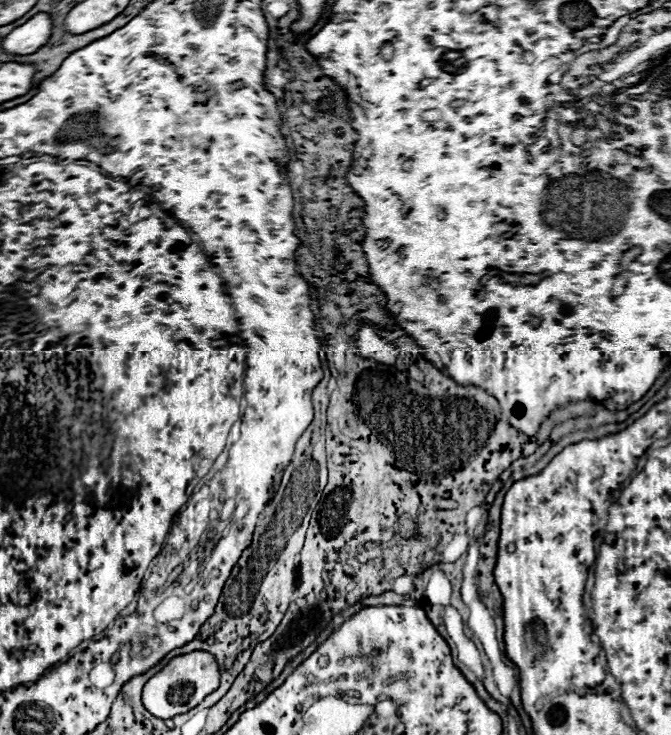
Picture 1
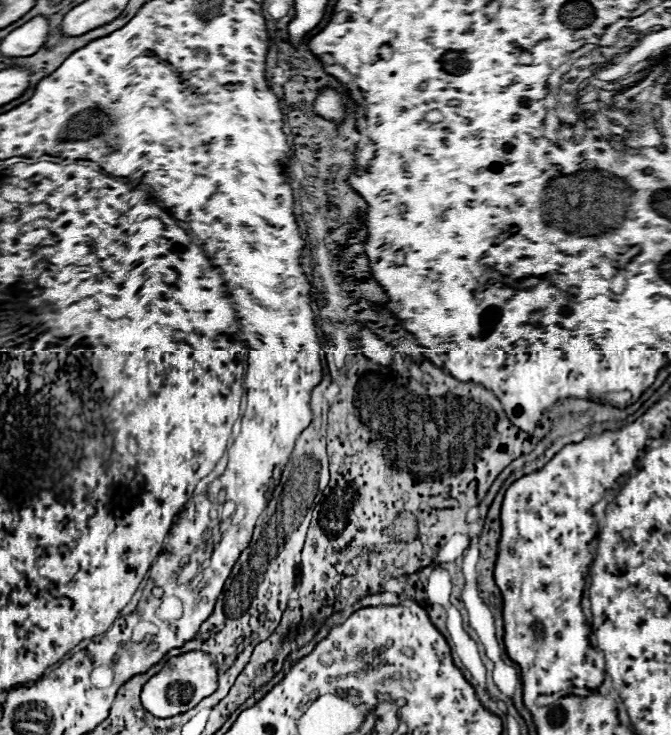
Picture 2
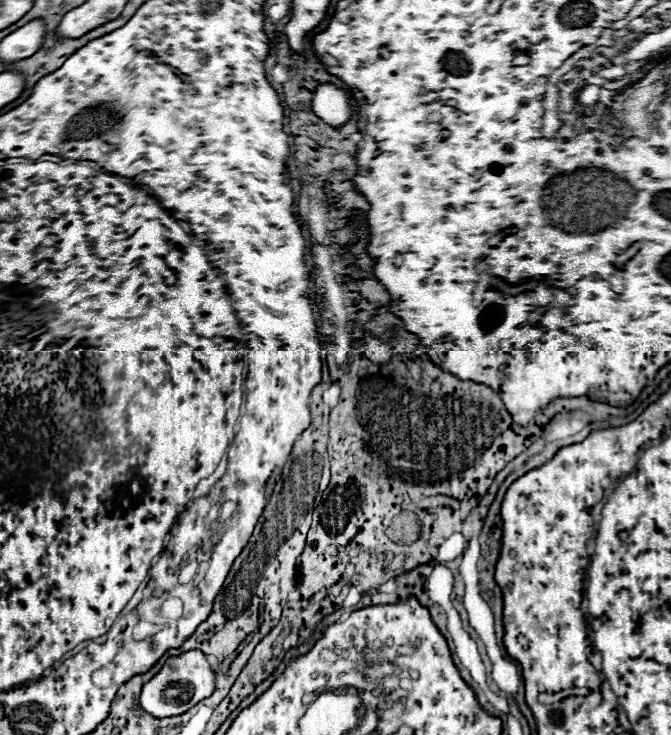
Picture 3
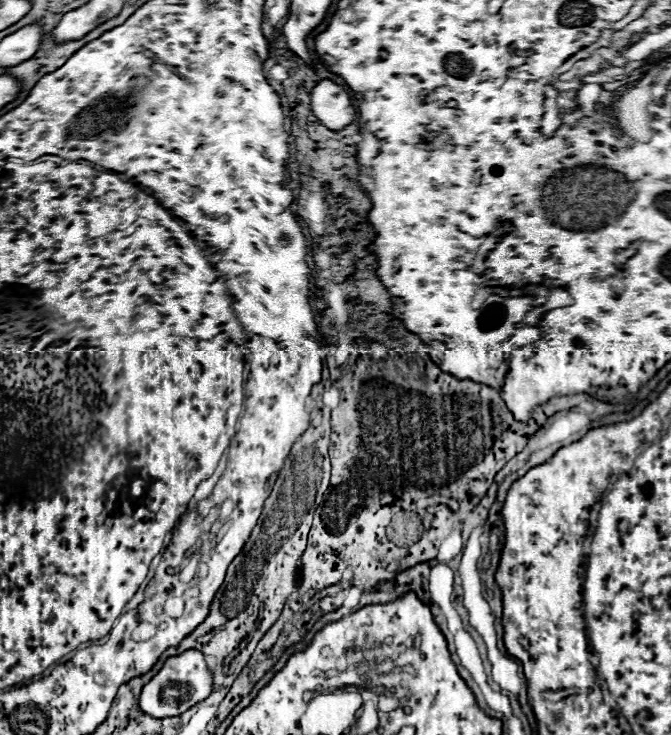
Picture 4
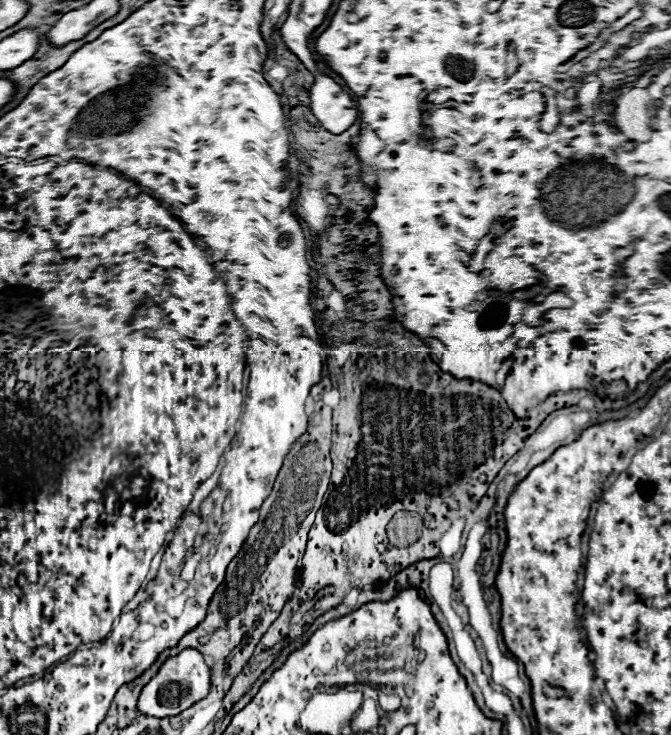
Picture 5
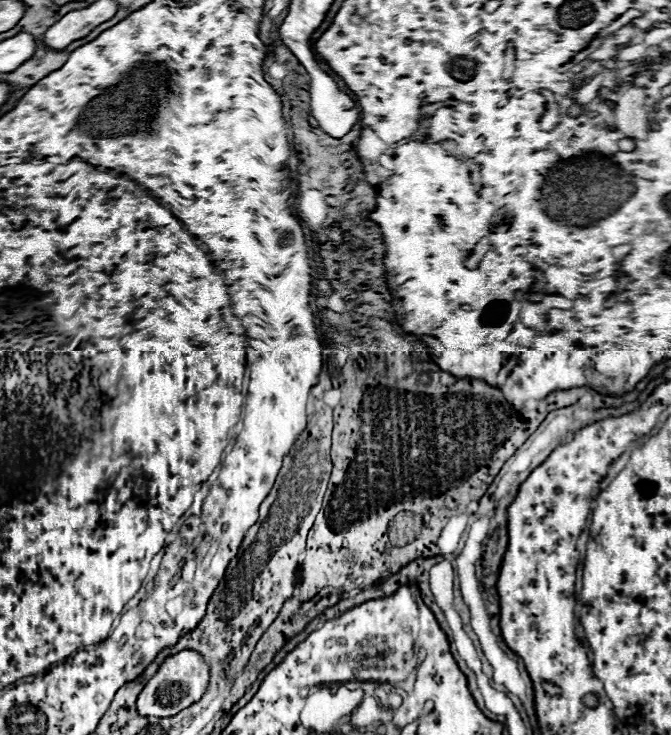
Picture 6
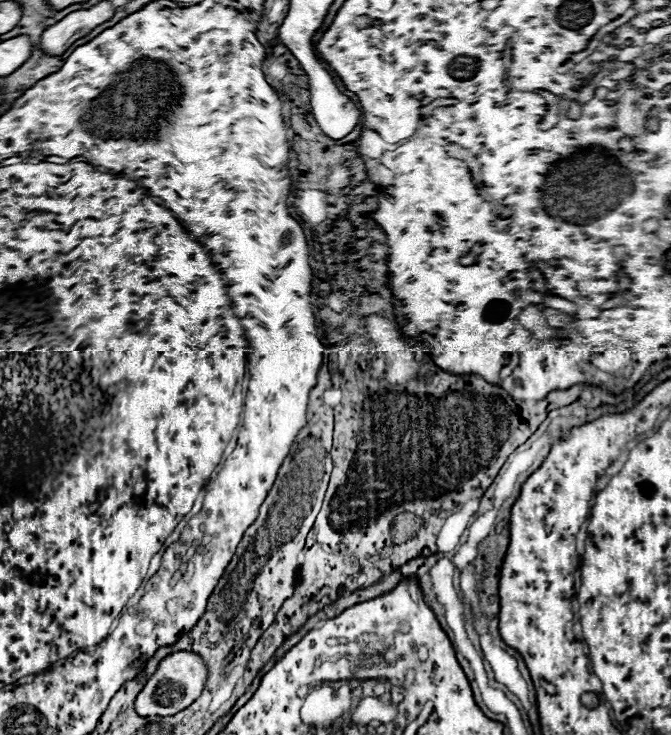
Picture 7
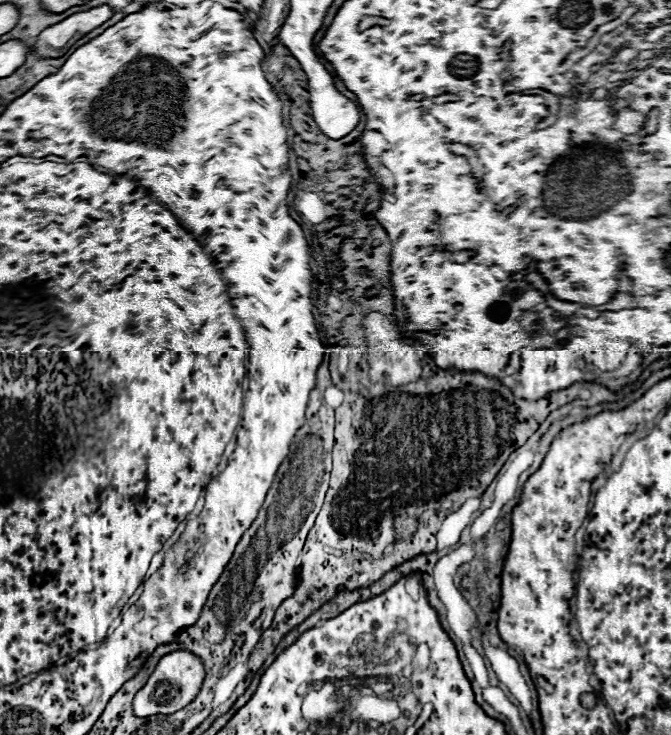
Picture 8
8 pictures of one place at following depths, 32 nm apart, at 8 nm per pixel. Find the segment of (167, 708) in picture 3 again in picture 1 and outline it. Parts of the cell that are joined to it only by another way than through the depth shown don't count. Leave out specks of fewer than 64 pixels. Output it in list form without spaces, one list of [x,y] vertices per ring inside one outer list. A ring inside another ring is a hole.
[[[194,650],[190,654],[182,654],[172,658],[158,674],[154,674],[142,692],[142,702],[150,714],[156,718],[172,718],[192,710],[200,704],[210,692],[214,692],[220,684],[220,668],[216,658],[210,652]]]

